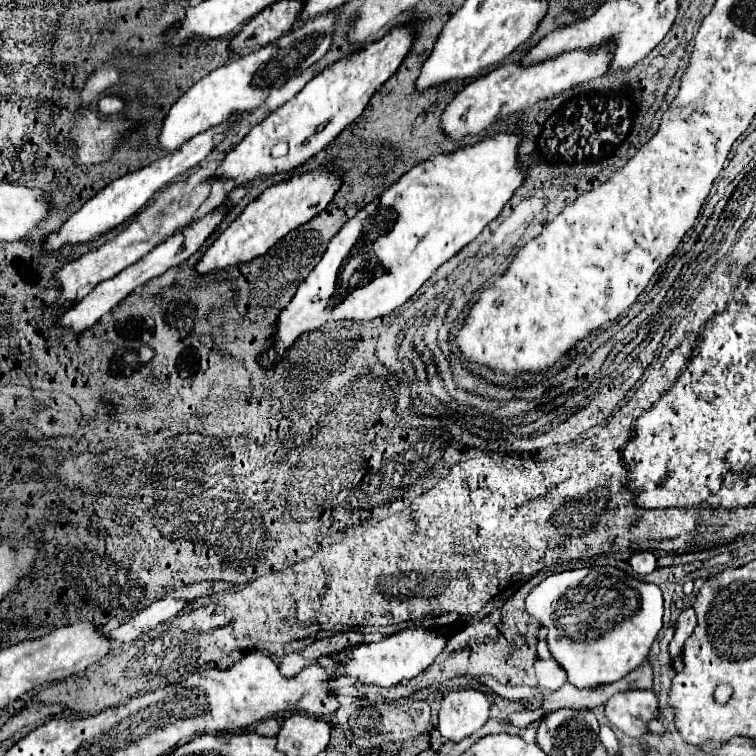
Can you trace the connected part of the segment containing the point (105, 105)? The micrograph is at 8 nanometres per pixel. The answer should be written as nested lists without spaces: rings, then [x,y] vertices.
[[[116,95],[104,97],[104,99],[100,99],[100,103],[98,103],[98,109],[100,109],[102,115],[116,115],[116,113],[124,111],[124,107],[126,107],[126,103],[124,103],[120,97],[116,97]]]

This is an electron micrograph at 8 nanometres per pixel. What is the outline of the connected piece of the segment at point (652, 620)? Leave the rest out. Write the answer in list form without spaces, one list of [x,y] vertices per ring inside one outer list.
[[[582,567],[546,577],[536,585],[526,609],[548,627],[548,647],[578,689],[606,685],[640,667],[662,629],[662,591],[616,567]]]

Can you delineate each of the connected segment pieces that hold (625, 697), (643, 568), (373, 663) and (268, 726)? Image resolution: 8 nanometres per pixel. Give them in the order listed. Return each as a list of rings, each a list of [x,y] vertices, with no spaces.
[[[632,689],[616,693],[606,703],[606,717],[628,737],[640,737],[648,731],[652,719],[660,719],[662,711],[654,691]]]
[[[648,551],[634,553],[628,563],[638,575],[648,575],[648,573],[652,573],[656,569],[656,557],[652,553],[648,553]]]
[[[406,627],[376,643],[356,645],[346,649],[350,659],[340,661],[340,665],[344,667],[344,675],[358,679],[362,685],[392,687],[396,683],[410,681],[412,677],[428,669],[434,663],[434,659],[444,651],[446,641],[448,641],[448,635],[436,631],[434,627]]]
[[[272,717],[272,719],[264,719],[262,723],[258,723],[256,733],[264,735],[264,737],[274,737],[278,733],[278,729],[280,729],[280,721]]]

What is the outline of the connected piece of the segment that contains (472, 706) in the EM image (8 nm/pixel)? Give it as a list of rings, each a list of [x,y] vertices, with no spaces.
[[[466,689],[448,693],[438,711],[438,731],[450,741],[470,737],[488,721],[490,701],[482,691]]]

